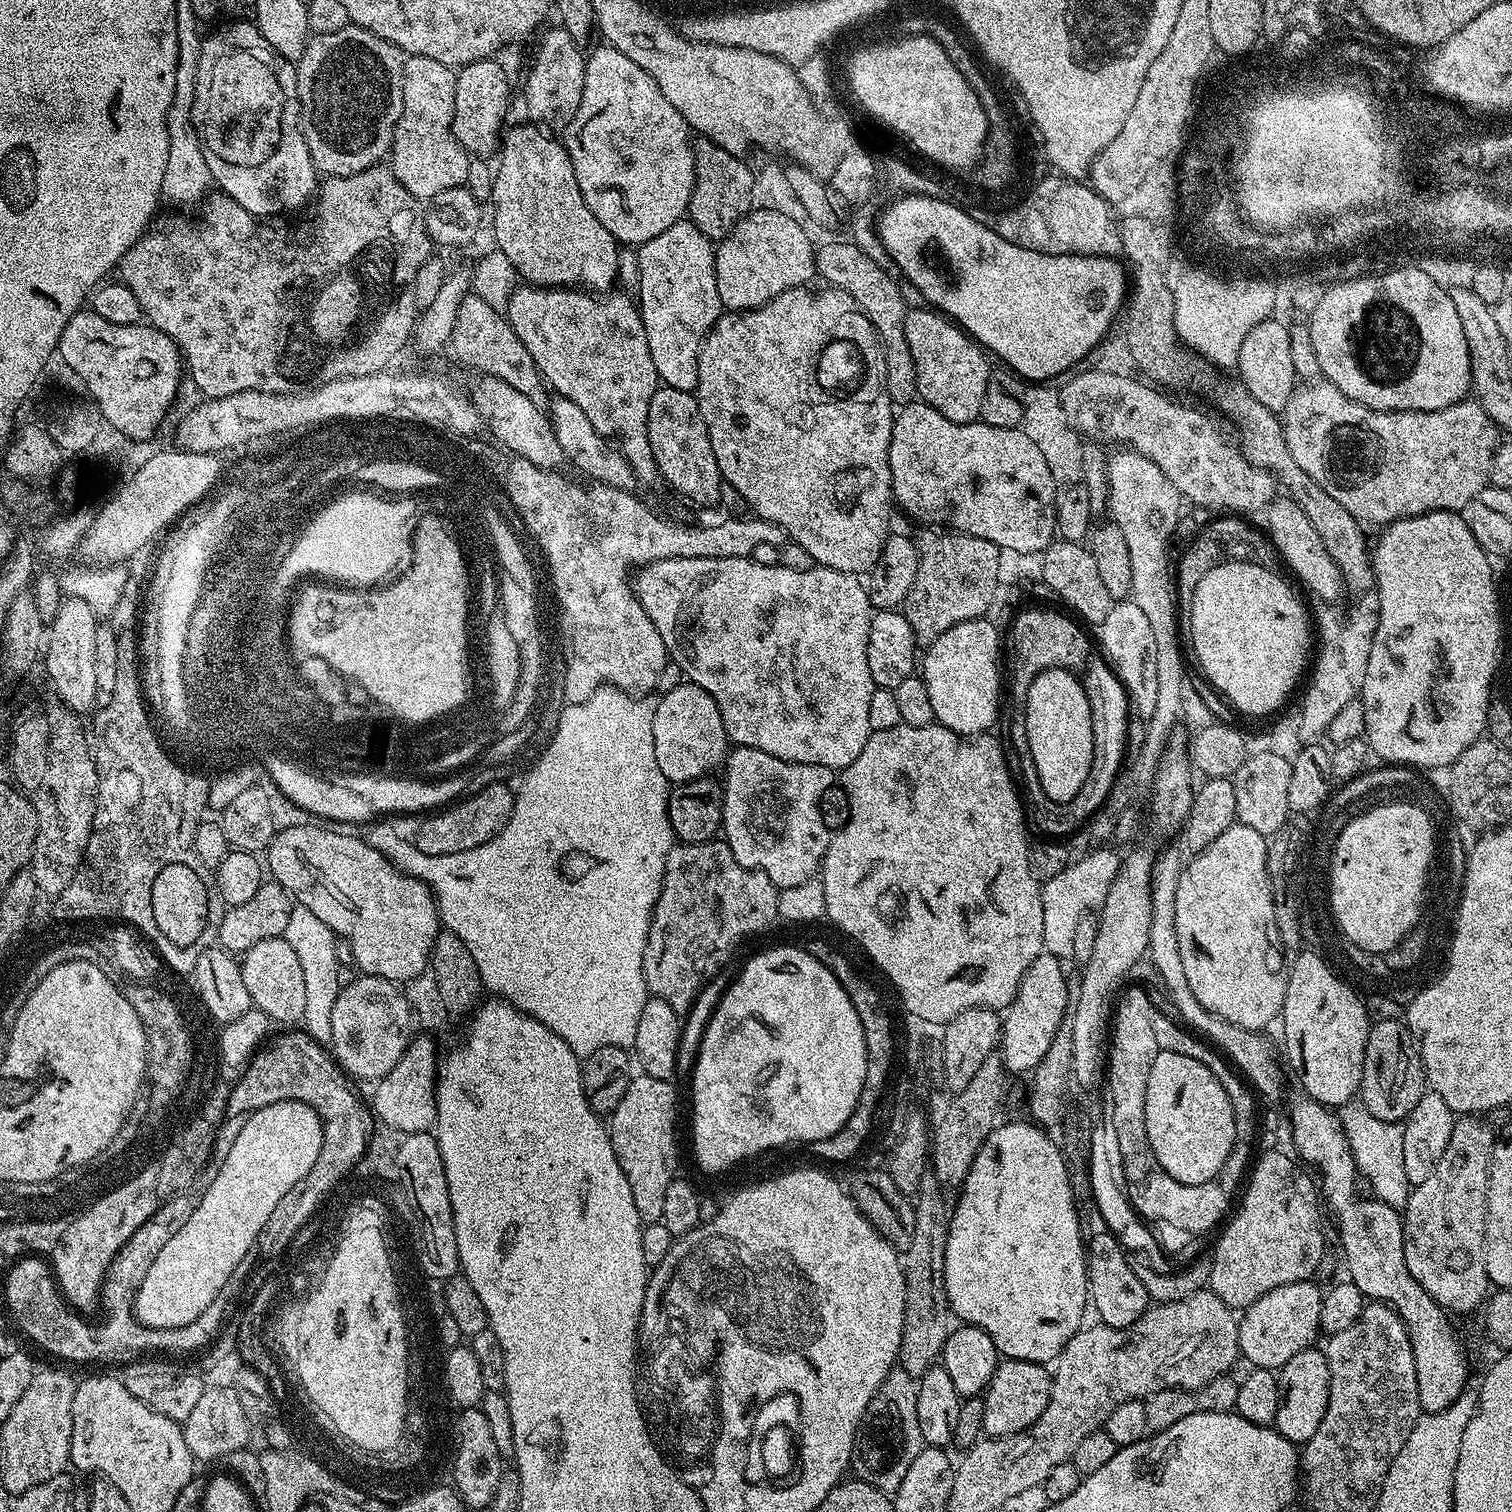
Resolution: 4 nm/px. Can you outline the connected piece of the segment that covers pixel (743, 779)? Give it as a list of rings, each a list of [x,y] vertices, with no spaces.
[[[736,746],[731,750],[733,752],[724,764],[724,776],[722,775],[722,836],[730,846],[734,858],[738,858],[742,866],[762,870],[779,889],[798,886],[798,882],[813,879],[820,871],[833,837],[820,813],[820,803],[823,802],[828,787],[834,784],[833,769],[786,762],[782,758],[774,758],[774,754],[766,754],[753,748]]]

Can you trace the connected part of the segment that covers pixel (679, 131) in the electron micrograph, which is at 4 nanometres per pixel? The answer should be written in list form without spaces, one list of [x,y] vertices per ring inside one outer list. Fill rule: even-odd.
[[[619,58],[611,59],[604,60],[601,64],[595,65],[593,63],[588,69],[586,90],[582,90],[582,106],[578,106],[578,114],[574,114],[572,124],[568,128],[566,152],[572,161],[572,173],[576,179],[580,197],[584,200],[585,206],[592,211],[592,217],[621,245],[639,246],[645,244],[650,238],[654,238],[654,234],[658,234],[658,230],[662,230],[670,222],[681,219],[688,202],[694,140],[684,125],[676,119],[676,115],[670,110],[670,106],[666,106],[662,94],[658,94],[658,90],[654,90],[654,86],[650,86],[650,78],[646,78],[646,74],[642,74],[642,70],[634,70],[634,66],[630,66],[626,61]]]

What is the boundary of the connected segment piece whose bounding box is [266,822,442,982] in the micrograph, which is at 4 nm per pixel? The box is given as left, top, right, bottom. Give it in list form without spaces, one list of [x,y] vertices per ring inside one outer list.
[[[296,822],[292,828],[281,827],[277,831],[276,837],[272,839],[272,844],[266,849],[266,868],[270,873],[271,879],[282,885],[288,891],[289,896],[299,907],[311,910],[318,919],[326,926],[330,926],[330,930],[335,932],[341,941],[348,943],[348,948],[352,951],[352,960],[360,967],[359,971],[366,976],[377,976],[378,978],[386,978],[393,982],[405,982],[404,980],[412,980],[415,976],[420,976],[429,967],[432,958],[432,947],[434,946],[434,938],[441,932],[442,925],[440,923],[440,914],[436,910],[436,897],[425,886],[417,876],[409,876],[407,872],[400,871],[395,864],[391,864],[385,856],[378,850],[374,850],[374,846],[368,844],[367,839],[356,836],[347,836],[347,831],[336,830],[340,832],[327,832],[324,828],[315,828],[314,825],[308,824],[312,822]]]

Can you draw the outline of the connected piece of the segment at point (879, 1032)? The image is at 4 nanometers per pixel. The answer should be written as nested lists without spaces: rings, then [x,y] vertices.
[[[812,940],[807,941],[806,947],[809,954],[818,958],[818,962],[822,962],[822,966],[829,968],[834,974],[834,978],[838,978],[838,982],[842,986],[842,990],[846,990],[850,1002],[854,1002],[854,1010],[858,1010],[858,1022],[862,1022],[862,1034],[866,1042],[866,1058],[868,1059],[866,1078],[862,1086],[862,1094],[854,1106],[854,1114],[850,1114],[850,1118],[846,1118],[842,1130],[838,1130],[830,1138],[822,1138],[811,1145],[812,1152],[818,1159],[829,1160],[832,1164],[848,1164],[856,1160],[852,1152],[855,1152],[855,1148],[860,1144],[864,1134],[873,1135],[874,1131],[869,1127],[868,1120],[871,1119],[873,1101],[881,1101],[877,1093],[880,1092],[882,1079],[886,1079],[884,1077],[885,1068],[888,1068],[888,1065],[897,1059],[896,1036],[892,1033],[892,1020],[888,1017],[887,1010],[884,1009],[884,1000],[876,993],[875,986],[834,945],[827,944],[824,940]]]

